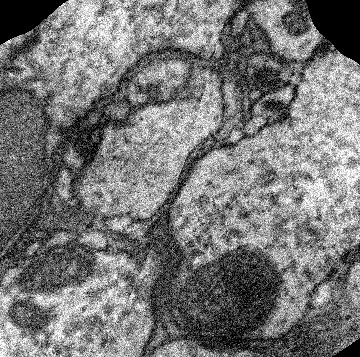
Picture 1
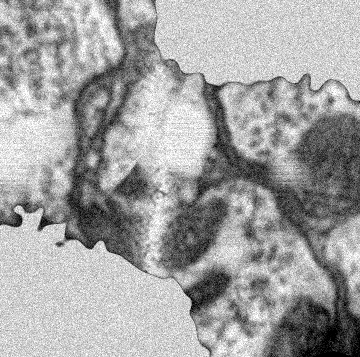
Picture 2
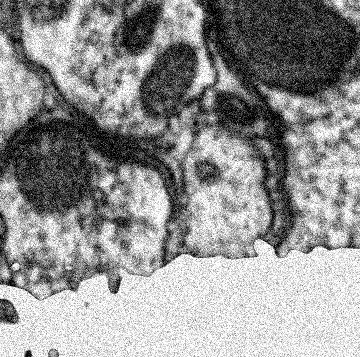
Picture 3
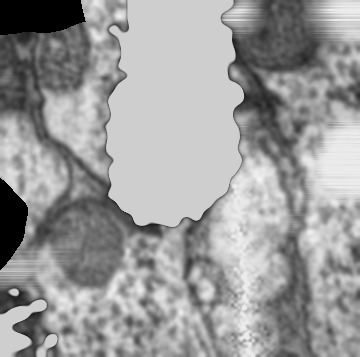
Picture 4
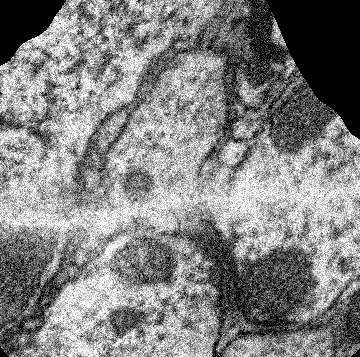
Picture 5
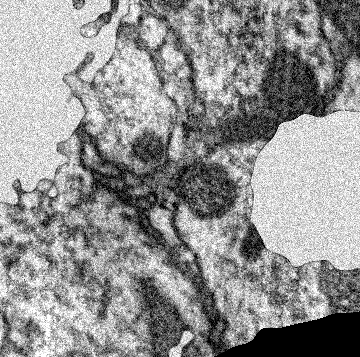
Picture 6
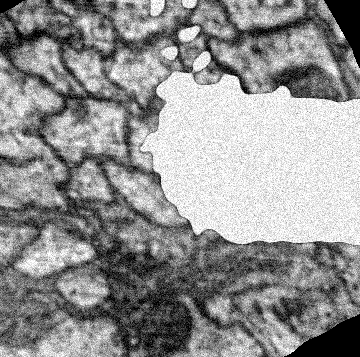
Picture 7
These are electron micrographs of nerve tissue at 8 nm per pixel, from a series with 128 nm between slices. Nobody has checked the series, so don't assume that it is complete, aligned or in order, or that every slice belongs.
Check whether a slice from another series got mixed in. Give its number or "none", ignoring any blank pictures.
7

